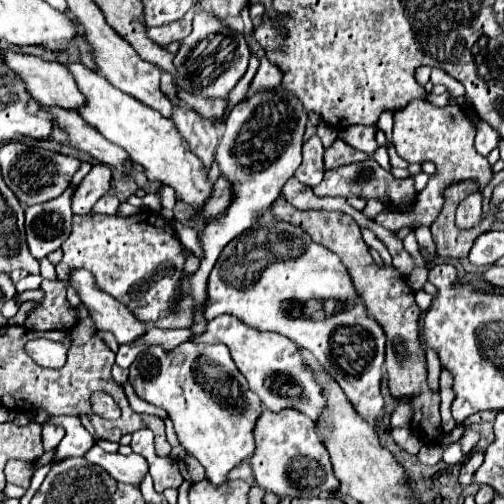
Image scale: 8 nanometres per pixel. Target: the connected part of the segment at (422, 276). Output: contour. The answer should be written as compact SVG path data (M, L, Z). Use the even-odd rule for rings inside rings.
M416 267L406 277L408 286L415 292L421 290L424 284L427 282L428 268L427 267Z

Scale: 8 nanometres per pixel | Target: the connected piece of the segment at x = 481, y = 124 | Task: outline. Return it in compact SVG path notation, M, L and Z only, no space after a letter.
M478 119L478 133L476 133L476 149L486 157L492 149L500 145L502 137L496 133L484 119Z

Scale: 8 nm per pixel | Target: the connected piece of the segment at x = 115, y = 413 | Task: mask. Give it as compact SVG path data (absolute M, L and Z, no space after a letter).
M96 391L92 395L92 411L104 419L118 419L120 417L118 403L104 391Z

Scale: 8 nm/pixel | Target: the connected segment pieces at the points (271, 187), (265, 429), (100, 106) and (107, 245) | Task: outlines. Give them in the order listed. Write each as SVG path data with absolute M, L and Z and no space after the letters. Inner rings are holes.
M276 87L272 91L258 91L252 97L248 97L244 103L238 103L226 121L224 135L220 139L220 145L216 149L216 161L222 169L222 175L232 181L234 189L234 201L230 209L226 209L226 215L220 219L210 219L200 233L200 241L204 245L204 259L200 263L200 269L184 279L184 295L192 295L198 311L194 317L192 329L204 329L204 317L202 307L206 299L206 281L208 275L222 253L222 249L240 233L250 229L264 213L266 209L276 201L280 195L282 185L294 175L294 171L302 163L302 143L304 143L304 131L306 131L308 113L304 111L302 103L284 91L284 87Z
M284 409L280 413L264 411L254 429L256 453L250 459L254 485L276 493L278 497L318 497L324 489L332 493L340 487L340 481L334 477L328 449L318 439L314 423L296 409ZM290 465L290 479L288 479Z
M68 63L66 67L72 71L80 91L84 91L86 97L86 105L80 109L80 115L108 141L128 151L130 159L144 167L148 181L156 181L176 189L180 199L192 207L200 207L200 203L204 203L204 199L212 195L212 181L208 181L208 169L190 151L186 139L176 131L172 119L166 119L158 111L146 107L144 103L138 103L130 95L124 95L122 91L112 87L102 75L84 67L82 63Z
M140 211L130 217L74 215L72 233L62 243L64 257L56 265L56 277L68 283L68 271L86 269L96 277L96 287L124 303L138 319L158 321L182 295L186 249L170 221L160 213Z

